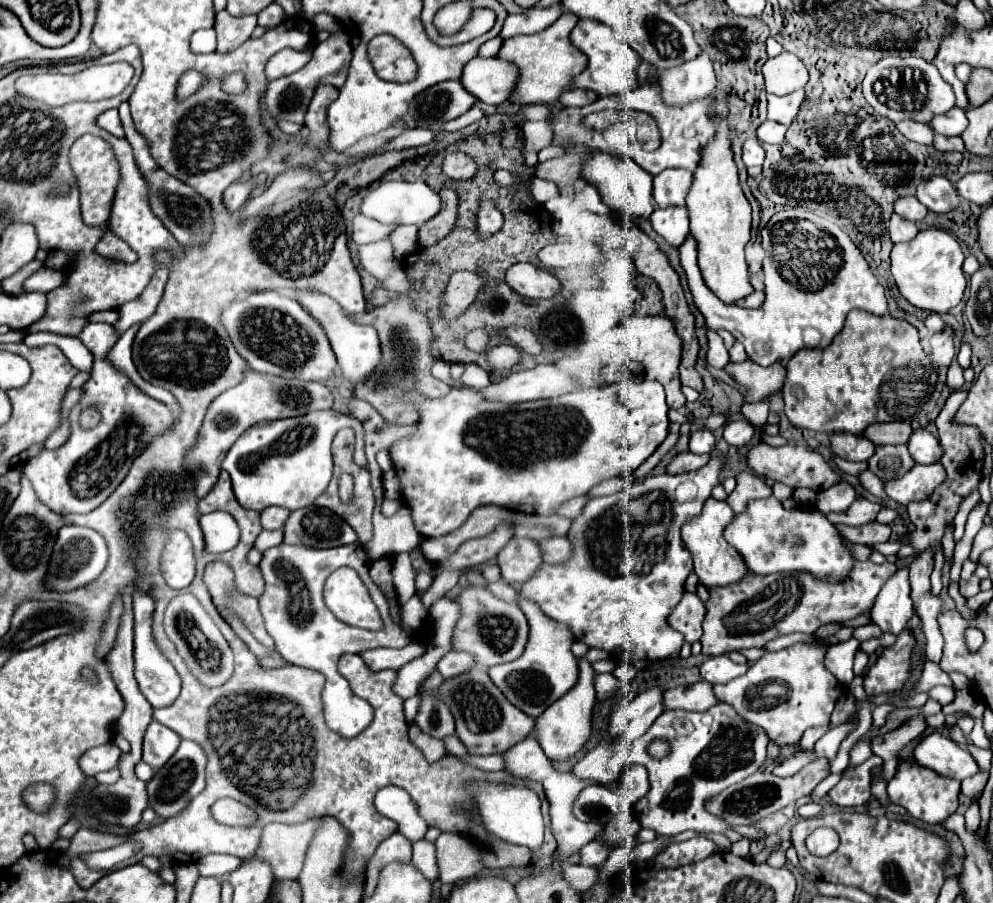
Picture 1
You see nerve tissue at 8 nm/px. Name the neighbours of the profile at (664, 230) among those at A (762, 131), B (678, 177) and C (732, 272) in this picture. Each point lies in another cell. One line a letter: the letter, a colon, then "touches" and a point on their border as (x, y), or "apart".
A: apart
B: touches (670, 205)
C: touches (688, 219)

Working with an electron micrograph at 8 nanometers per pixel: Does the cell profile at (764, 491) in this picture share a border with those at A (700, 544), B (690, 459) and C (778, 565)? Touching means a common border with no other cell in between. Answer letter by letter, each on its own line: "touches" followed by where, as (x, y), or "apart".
A: touches (730, 507)
B: apart
C: touches (752, 499)

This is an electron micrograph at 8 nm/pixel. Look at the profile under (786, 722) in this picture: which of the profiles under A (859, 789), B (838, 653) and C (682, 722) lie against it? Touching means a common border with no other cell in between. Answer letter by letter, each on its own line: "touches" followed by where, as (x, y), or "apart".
A: apart
B: touches (830, 672)
C: touches (746, 720)

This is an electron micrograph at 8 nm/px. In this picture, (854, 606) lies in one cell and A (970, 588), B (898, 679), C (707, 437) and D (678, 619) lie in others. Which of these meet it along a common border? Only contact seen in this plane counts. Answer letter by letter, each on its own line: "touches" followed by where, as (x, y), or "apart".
A: apart
B: apart
C: apart
D: touches (702, 620)

